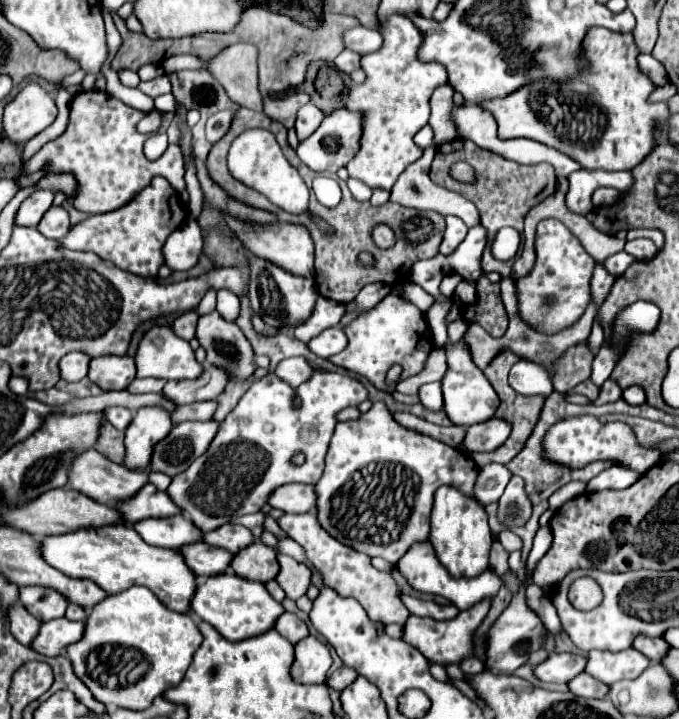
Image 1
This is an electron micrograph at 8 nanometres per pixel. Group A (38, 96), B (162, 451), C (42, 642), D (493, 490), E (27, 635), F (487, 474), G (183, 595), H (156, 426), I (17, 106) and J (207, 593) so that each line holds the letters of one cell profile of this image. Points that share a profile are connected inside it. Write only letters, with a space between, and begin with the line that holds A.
A I
B
C
D F
E
G
H
J

